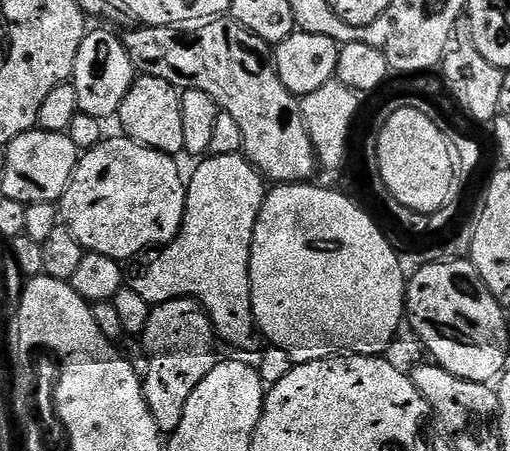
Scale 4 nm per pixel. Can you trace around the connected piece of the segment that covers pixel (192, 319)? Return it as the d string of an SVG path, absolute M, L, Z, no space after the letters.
M174 298L151 307L149 324L145 324L141 335L144 351L159 354L152 362L148 361L142 375L143 395L147 401L149 412L164 435L175 433L177 424L181 424L181 416L185 412L185 404L189 396L193 396L193 388L209 376L215 367L217 355L217 335L211 326L209 316L203 306L193 298Z

